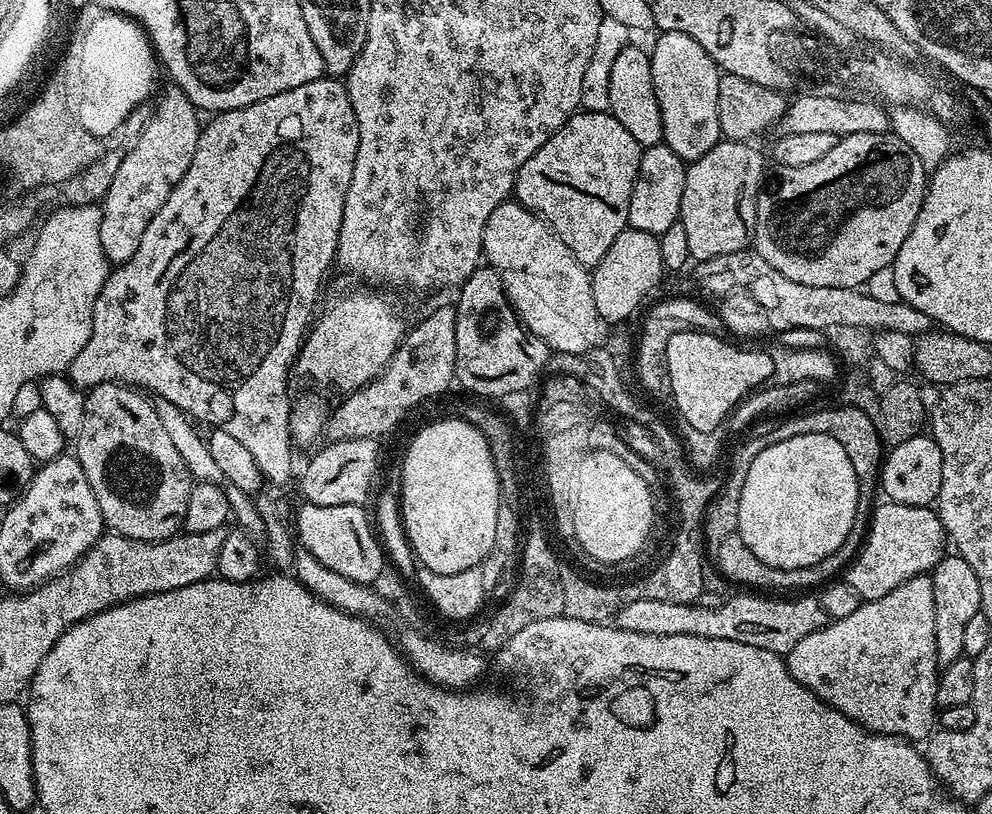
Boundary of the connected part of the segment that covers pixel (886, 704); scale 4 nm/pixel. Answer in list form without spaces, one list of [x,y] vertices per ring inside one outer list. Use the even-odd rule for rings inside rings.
[[[925,574],[910,578],[906,582],[902,582],[902,586],[890,590],[890,594],[882,594],[882,598],[863,601],[858,606],[858,610],[854,610],[854,614],[841,620],[832,620],[824,627],[814,630],[814,634],[806,634],[806,638],[798,638],[798,642],[794,642],[792,649],[786,653],[786,663],[790,674],[799,684],[806,686],[806,690],[813,692],[818,699],[826,702],[830,707],[846,714],[846,718],[850,718],[855,724],[861,724],[865,730],[877,732],[883,736],[899,736],[901,740],[909,742],[927,741],[938,724],[936,680],[940,676],[940,668],[936,662],[936,643],[934,642],[934,586],[931,575]]]

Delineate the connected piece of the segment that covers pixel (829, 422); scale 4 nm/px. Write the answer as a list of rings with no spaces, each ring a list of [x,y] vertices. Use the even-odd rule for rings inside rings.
[[[841,403],[840,408],[818,407],[813,407],[813,412],[804,410],[799,414],[789,415],[780,420],[784,420],[781,424],[779,422],[773,423],[770,432],[772,436],[780,436],[780,442],[786,442],[786,438],[798,438],[798,434],[830,434],[830,438],[837,440],[846,449],[846,454],[854,466],[854,474],[858,478],[858,486],[860,487],[856,516],[864,516],[864,524],[860,524],[860,537],[865,540],[868,537],[868,525],[872,522],[872,509],[878,500],[876,492],[878,496],[880,470],[886,455],[886,445],[880,440],[875,419],[868,417],[862,410],[846,403]]]

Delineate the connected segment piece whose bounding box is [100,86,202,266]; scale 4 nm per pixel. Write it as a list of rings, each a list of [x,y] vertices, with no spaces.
[[[168,86],[154,107],[152,120],[142,130],[134,150],[126,154],[102,199],[102,250],[116,266],[127,262],[134,250],[138,250],[138,242],[142,242],[150,218],[162,210],[162,202],[170,198],[170,190],[182,182],[182,174],[186,174],[190,158],[194,158],[202,131],[201,113],[178,87]]]

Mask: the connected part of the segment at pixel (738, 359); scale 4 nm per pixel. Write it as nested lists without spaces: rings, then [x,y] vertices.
[[[685,330],[674,334],[666,346],[666,366],[672,387],[671,403],[676,403],[681,418],[696,432],[712,432],[720,423],[723,425],[746,396],[767,385],[772,379],[774,362],[771,351],[755,352],[752,348],[735,348],[725,340],[708,332]]]

